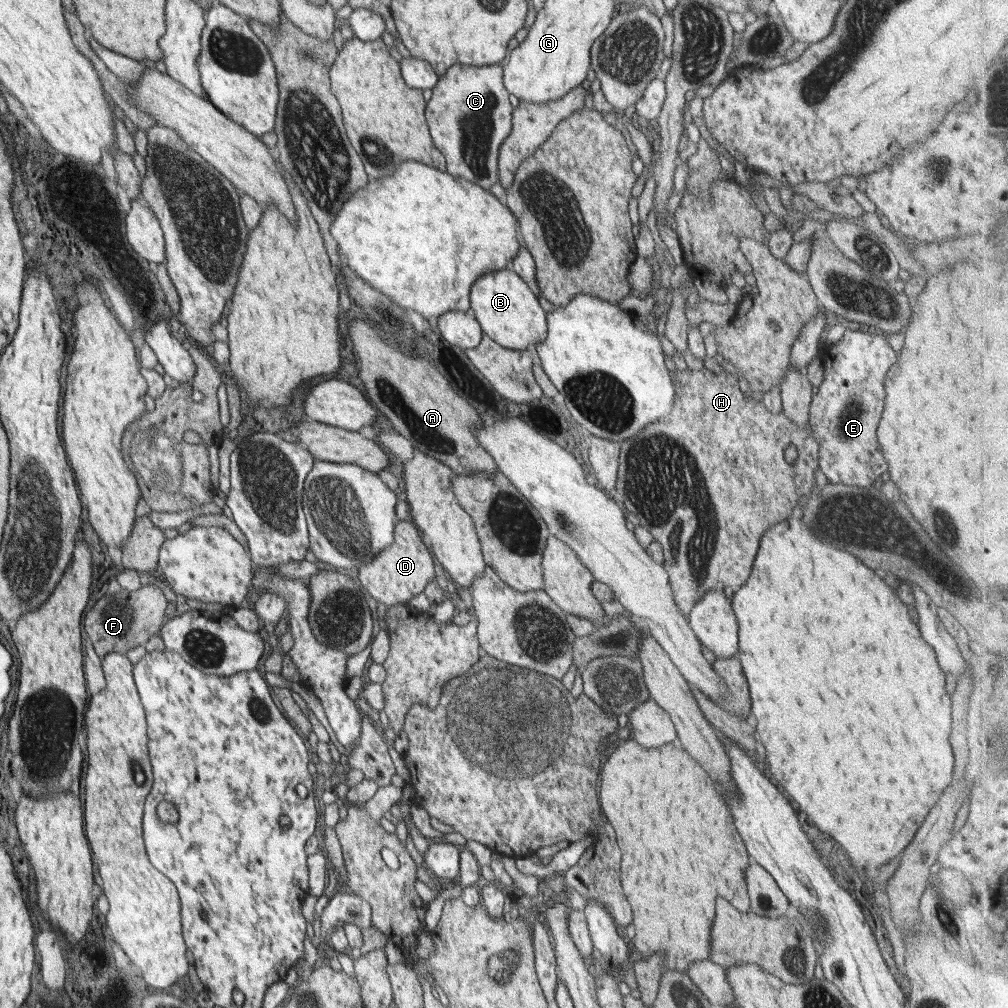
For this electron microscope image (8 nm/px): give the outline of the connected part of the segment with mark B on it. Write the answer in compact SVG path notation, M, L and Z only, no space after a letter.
M510 267L483 274L475 280L469 301L483 334L504 348L526 351L547 336L547 313L540 307L538 296Z

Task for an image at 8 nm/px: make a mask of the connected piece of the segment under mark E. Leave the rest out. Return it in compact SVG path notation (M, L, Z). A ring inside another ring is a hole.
M847 329L836 343L821 351L824 370L819 394L812 394L809 425L819 444L819 468L829 482L870 487L886 472L876 438L884 410L885 378L895 364L896 355L885 335Z

